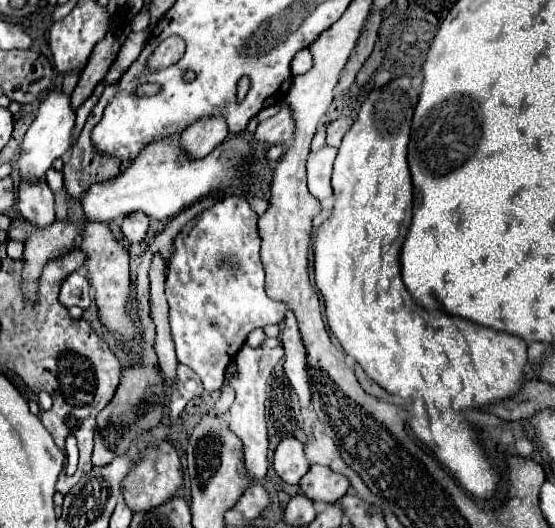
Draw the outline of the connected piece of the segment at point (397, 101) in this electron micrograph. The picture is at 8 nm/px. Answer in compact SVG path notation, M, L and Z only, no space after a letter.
M402 75L388 85L370 91L356 121L342 137L332 173L334 211L314 237L314 275L326 303L328 327L342 343L344 351L352 355L380 387L402 397L412 417L409 427L460 479L460 483L476 497L490 497L500 477L486 461L482 447L476 443L476 431L464 421L462 411L496 403L520 389L526 365L526 343L512 333L476 325L462 317L448 315L442 309L426 311L412 299L402 281L400 249L412 221L412 175L408 171L406 155L418 93L420 91L412 85L410 75Z

